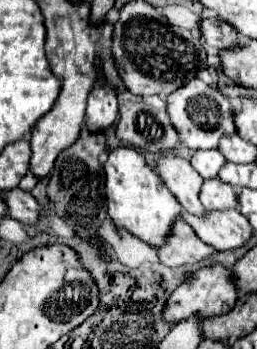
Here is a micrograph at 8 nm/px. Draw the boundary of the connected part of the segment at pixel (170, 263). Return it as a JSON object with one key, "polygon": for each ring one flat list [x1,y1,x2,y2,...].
{"polygon":[[177,219,173,225,171,239,157,249,159,259,167,267,181,267,181,265,195,265,197,261,207,259,215,249,211,245,203,243,191,225,187,225,183,219]]}

